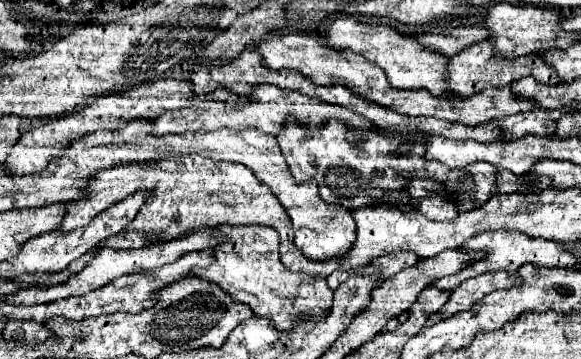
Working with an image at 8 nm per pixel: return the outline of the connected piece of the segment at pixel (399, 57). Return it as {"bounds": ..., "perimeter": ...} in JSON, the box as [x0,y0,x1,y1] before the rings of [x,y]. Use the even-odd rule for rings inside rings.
{"bounds":[320,16,454,98],"perimeter":[[[340,16],[332,22],[332,30],[324,32],[320,36],[326,46],[338,48],[338,50],[352,50],[356,54],[362,54],[366,60],[378,64],[384,68],[390,84],[396,88],[412,88],[412,90],[428,90],[434,96],[448,96],[452,98],[454,92],[448,88],[448,58],[436,50],[430,50],[428,46],[418,44],[418,40],[400,34],[396,28],[388,24],[362,24],[354,20],[352,16]]]}

